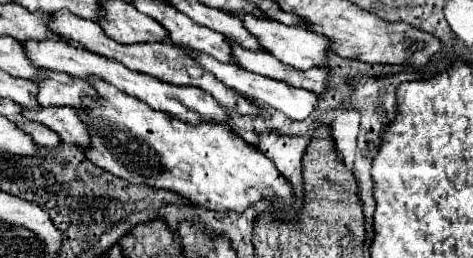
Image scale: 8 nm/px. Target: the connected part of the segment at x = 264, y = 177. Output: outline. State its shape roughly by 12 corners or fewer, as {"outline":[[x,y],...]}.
{"outline":[[90,78],[84,154],[218,212],[294,204],[272,160]]}

